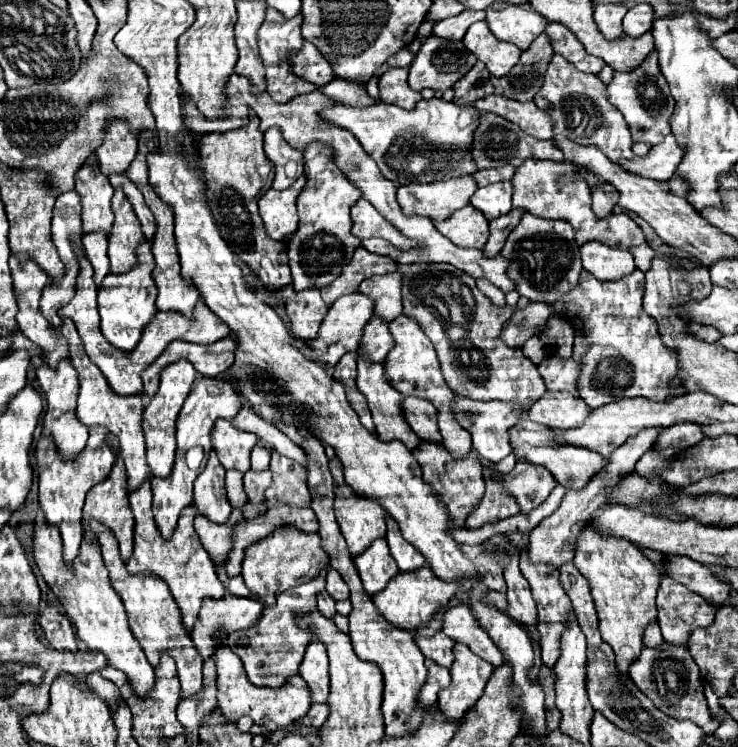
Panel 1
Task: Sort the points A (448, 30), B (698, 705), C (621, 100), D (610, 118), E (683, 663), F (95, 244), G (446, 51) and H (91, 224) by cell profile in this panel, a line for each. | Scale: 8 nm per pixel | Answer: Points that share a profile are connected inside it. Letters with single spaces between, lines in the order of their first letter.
A
B E
C
D
F
G
H

